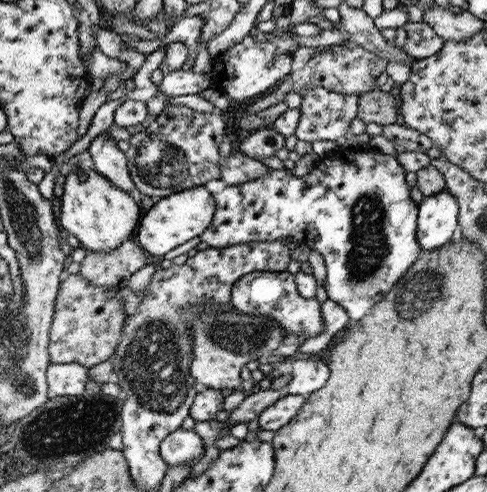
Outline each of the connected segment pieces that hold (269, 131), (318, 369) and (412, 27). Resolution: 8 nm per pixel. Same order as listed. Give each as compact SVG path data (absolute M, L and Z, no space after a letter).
M270 126L266 129L256 130L250 134L241 144L238 152L250 155L261 161L266 157L276 156L276 152L285 148L286 139L282 134Z
M294 359L292 362L292 380L284 385L286 394L298 394L308 397L326 384L330 376L328 363L311 359Z
M410 22L406 23L407 39L404 51L408 55L422 59L436 54L444 46L445 40L438 36L428 23Z

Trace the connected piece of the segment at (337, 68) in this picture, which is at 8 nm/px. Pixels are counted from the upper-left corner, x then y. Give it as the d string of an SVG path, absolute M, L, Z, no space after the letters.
M352 41L344 42L338 45L325 47L319 53L316 53L303 68L297 69L276 87L270 94L261 96L258 102L254 102L249 106L246 112L246 117L261 113L262 111L285 101L287 93L290 91L300 93L302 87L306 86L322 86L330 91L342 93L344 95L362 95L375 88L377 78L381 74L387 72L387 61L380 56L364 50L362 46L357 45Z

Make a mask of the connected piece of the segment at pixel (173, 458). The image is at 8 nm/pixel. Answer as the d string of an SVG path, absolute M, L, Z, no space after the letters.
M182 429L171 432L160 444L160 454L166 466L194 465L204 456L206 446L196 431Z

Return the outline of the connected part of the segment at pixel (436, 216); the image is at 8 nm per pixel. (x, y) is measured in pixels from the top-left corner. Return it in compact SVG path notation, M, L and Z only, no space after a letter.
M444 189L439 193L424 197L418 206L418 222L416 226L416 239L422 250L436 249L451 240L454 230L459 228L459 203L455 196Z

